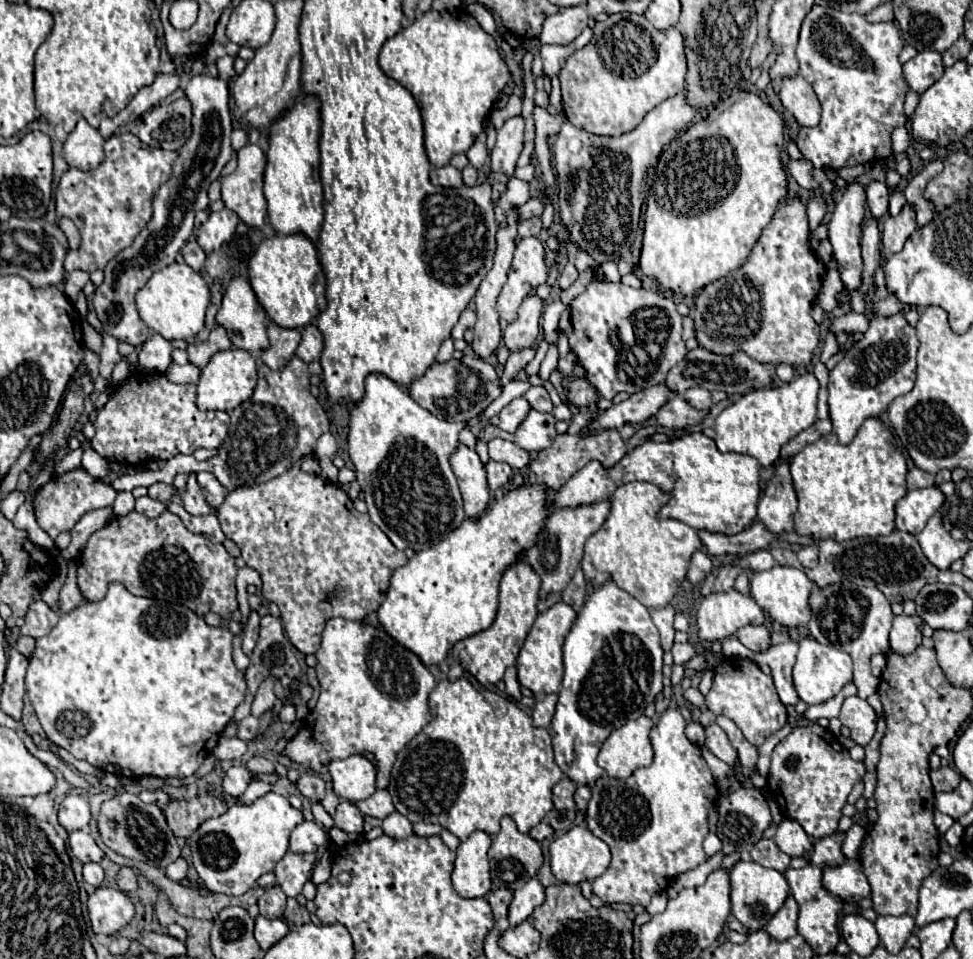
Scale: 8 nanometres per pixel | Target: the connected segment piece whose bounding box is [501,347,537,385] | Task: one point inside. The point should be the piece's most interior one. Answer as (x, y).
(518, 360)

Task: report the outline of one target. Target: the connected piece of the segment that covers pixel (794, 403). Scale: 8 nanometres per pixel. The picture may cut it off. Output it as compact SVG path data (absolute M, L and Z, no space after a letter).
M803 373L781 387L765 387L739 397L715 419L717 449L721 453L751 455L761 467L771 467L779 459L781 447L817 421L817 391L819 383L815 375Z

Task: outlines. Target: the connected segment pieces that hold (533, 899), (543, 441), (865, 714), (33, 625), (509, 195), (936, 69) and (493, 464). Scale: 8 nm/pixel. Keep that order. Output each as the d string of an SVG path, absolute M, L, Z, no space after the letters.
M533 877L531 881L527 881L521 889L517 889L513 893L513 901L509 905L509 925L511 927L517 927L519 923L523 923L527 917L531 917L533 909L537 905L541 905L545 899L545 893L543 893L543 887L541 883L537 881L537 877Z
M531 409L515 433L515 443L529 453L539 453L547 449L555 437L555 417L551 413Z
M847 697L847 699L843 701L839 719L841 719L841 723L843 723L845 727L849 727L851 739L853 739L857 745L865 747L865 745L873 739L877 715L875 715L875 711L871 709L871 705L869 705L865 699Z
M35 601L27 615L25 615L25 625L21 627L21 635L31 635L35 639L47 635L59 621L59 615L47 607L43 601Z
M515 177L509 179L507 183L507 191L503 193L503 197L497 201L497 209L495 209L495 215L499 219L501 225L505 225L505 213L509 207L513 205L523 205L527 199L531 197L531 187L527 181L519 181Z
M931 49L917 53L917 57L913 57L911 61L907 61L903 65L903 75L905 75L909 87L917 93L923 93L935 81L939 81L943 71L945 71L945 67L943 67L941 53L931 51Z
M489 461L485 465L487 469L487 483L489 483L489 489L491 491L497 491L497 489L503 489L509 479L513 477L513 471L507 463L497 463L497 461Z

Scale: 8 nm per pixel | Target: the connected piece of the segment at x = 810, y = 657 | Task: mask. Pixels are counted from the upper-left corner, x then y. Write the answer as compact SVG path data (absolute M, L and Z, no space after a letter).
M805 637L799 641L799 653L797 653L797 663L793 667L793 681L795 689L807 705L817 705L823 703L831 697L835 697L845 683L853 679L853 669L851 669L851 657L845 651L839 651L835 647L827 647L817 643L811 637Z

